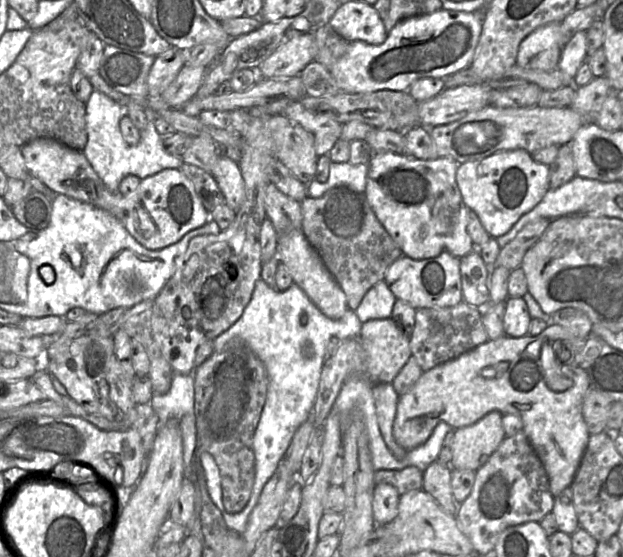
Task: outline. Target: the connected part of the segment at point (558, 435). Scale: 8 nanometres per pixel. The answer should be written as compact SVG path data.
M549 323L547 327L538 335L536 336L530 336L530 335L524 335L522 337L518 338L512 338L508 336L502 336L497 339L489 339L485 343L473 348L472 350L460 355L459 357L446 362L444 364L438 365L426 372L423 372L420 378L417 380L417 382L404 394L399 396L399 401L397 405L397 412L395 416L395 420L393 423L393 436L396 440L396 442L401 445L406 450L414 449L422 444L424 444L429 437L431 436L432 432L434 431L435 427L440 422L446 422L450 426L452 426L454 429L463 428L467 426L471 426L478 422L481 418L483 418L485 415L492 411L499 411L502 414L516 414L520 416L523 422L523 429L522 431L527 436L531 446L533 447L534 451L540 458L544 469L547 473L548 479L549 479L549 485L551 493L554 497L558 496L564 489L567 487L570 487L571 483L573 482L573 479L575 477L575 474L578 470L578 467L580 465L582 456L585 452L585 449L587 447L590 433L588 432L588 428L586 426L586 423L583 418L582 414L582 404L584 395L589 389L589 387L584 387L584 369L580 367L579 364L579 356L580 353L583 352L586 339L581 339L579 337L575 336L575 352L569 349L566 345L564 345L571 353L572 353L572 367L573 367L573 384L572 386L563 392L554 392L551 389L548 388L544 381L543 376L543 366L542 366L542 349L543 349L543 343L549 342L550 344L553 344L556 340L569 340L569 335L574 335L569 330L565 329L562 326L555 325L552 323Z

